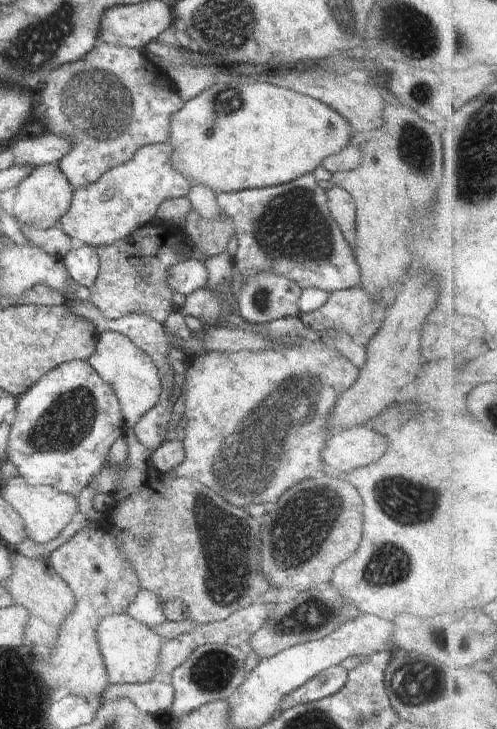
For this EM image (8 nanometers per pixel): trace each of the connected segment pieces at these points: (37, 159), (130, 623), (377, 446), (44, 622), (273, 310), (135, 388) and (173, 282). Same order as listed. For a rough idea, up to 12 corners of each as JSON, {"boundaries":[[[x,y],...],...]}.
{"boundaries":[[[44,132],[15,142],[14,165],[58,164],[72,145]],[[126,613],[100,620],[112,684],[154,680],[164,640]],[[366,425],[335,432],[321,450],[329,471],[377,461],[390,440]],[[13,550],[4,586],[29,610],[28,640],[54,648],[76,597],[44,558]],[[288,277],[243,279],[238,314],[267,326],[297,316],[301,288]],[[99,335],[88,362],[114,391],[127,427],[156,406],[150,356],[127,336]],[[188,258],[169,270],[174,293],[189,295],[205,288],[208,269]]]}

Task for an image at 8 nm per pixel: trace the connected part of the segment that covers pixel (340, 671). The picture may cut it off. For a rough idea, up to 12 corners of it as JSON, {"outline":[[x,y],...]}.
{"outline":[[341,665],[328,667],[282,700],[282,710],[336,694],[346,684]]}

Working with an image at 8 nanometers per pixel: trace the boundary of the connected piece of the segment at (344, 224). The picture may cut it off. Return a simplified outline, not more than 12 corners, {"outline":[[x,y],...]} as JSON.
{"outline":[[338,185],[326,189],[332,218],[354,246],[354,199]]}

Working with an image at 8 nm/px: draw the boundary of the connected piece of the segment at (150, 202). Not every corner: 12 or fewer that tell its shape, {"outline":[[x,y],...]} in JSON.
{"outline":[[174,147],[139,148],[75,189],[60,228],[97,247],[156,217],[191,186]]}

